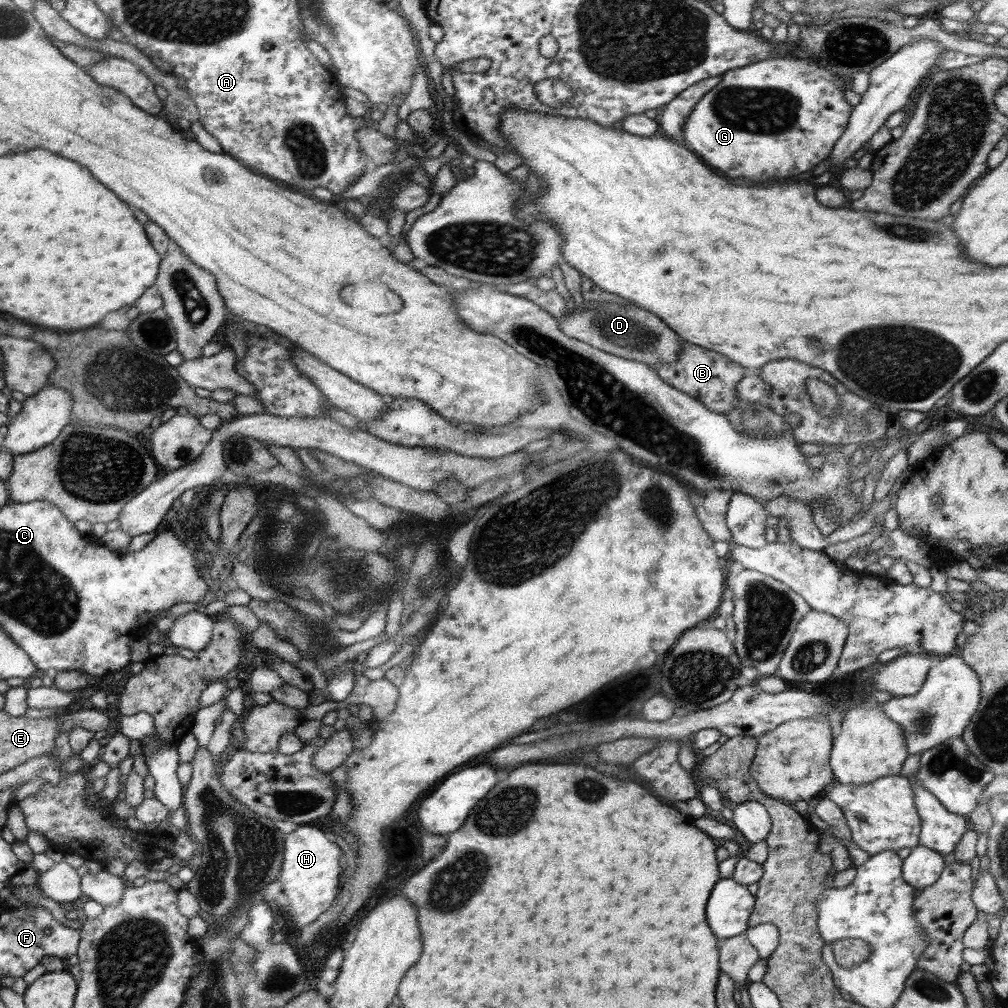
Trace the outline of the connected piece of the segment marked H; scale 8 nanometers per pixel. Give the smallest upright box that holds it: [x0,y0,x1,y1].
[278,824,341,928]

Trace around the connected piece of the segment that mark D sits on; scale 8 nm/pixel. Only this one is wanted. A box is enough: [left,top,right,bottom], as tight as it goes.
[558,300,682,368]

